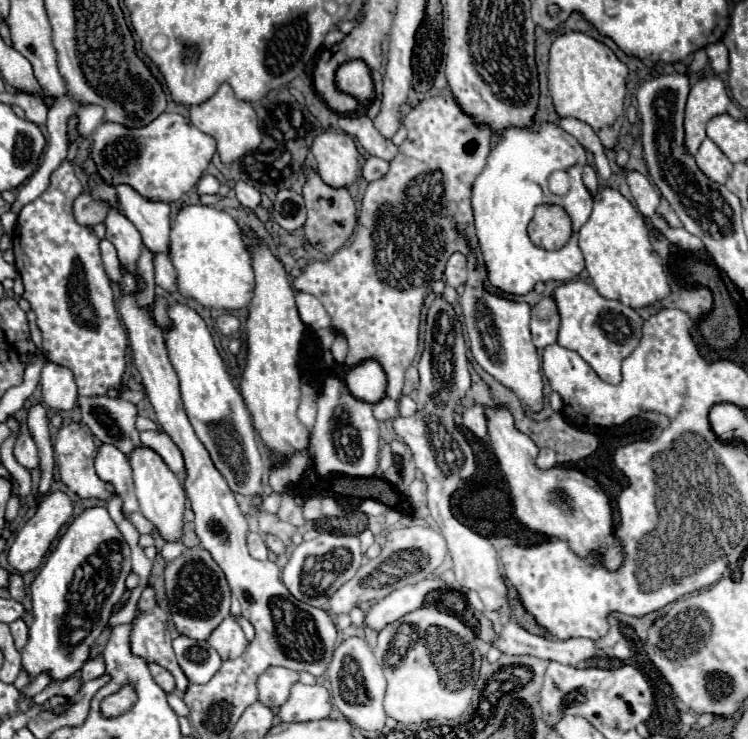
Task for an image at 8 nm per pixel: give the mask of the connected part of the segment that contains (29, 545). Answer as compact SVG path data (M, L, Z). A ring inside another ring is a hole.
M50 492L42 498L42 502L38 504L38 510L36 514L22 526L22 530L16 534L14 538L14 544L10 546L8 550L8 564L16 570L16 572L32 572L36 570L42 560L44 560L44 554L48 552L52 540L58 536L60 528L66 524L66 520L72 516L72 502L68 500L68 496L64 492Z

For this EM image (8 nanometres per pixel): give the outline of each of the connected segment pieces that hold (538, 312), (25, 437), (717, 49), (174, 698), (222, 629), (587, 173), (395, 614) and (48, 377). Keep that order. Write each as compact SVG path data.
M546 296L532 308L530 332L532 332L534 346L542 350L544 346L554 344L558 336L558 326L560 326L560 316L556 310L556 304L550 296Z
M24 432L24 434L18 436L18 440L14 444L14 456L28 470L32 470L32 468L38 466L38 448L36 448L36 444L34 444L34 440L32 440L30 434Z
M714 42L706 46L706 54L710 60L710 66L716 74L728 72L728 48L722 42Z
M170 692L168 694L168 700L170 700L170 706L172 706L172 710L178 714L178 716L186 716L190 710L186 708L186 704L184 704L184 700L176 694L176 692Z
M228 616L210 634L208 644L212 648L216 648L216 652L220 654L222 660L228 660L228 658L238 658L246 650L248 640L246 640L242 628L238 626L238 622L232 616Z
M584 166L584 174L582 174L582 180L584 180L586 188L588 188L592 194L598 190L598 176L596 176L594 168L590 168L590 166Z
M428 578L428 580L422 580L422 582L390 592L386 598L378 600L364 612L364 626L376 632L382 630L386 624L400 620L404 614L418 610L424 602L424 596L436 588L440 588L440 580Z
M46 362L42 368L40 388L44 402L54 410L72 410L78 400L76 382L68 368L58 366L54 362Z

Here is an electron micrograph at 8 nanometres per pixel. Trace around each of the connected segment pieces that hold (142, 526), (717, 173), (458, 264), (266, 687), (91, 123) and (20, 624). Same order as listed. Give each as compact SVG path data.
M134 512L132 516L130 516L130 522L136 526L136 530L140 532L140 534L152 534L156 528L154 528L154 524L150 524L150 520L146 520L140 512Z
M706 138L696 154L696 162L698 162L698 168L714 182L718 184L724 184L730 170L732 170L732 162L724 156L724 152L710 140Z
M454 252L448 262L446 262L446 270L444 270L444 278L446 284L458 288L466 282L466 258L460 252Z
M268 668L258 678L258 700L268 708L278 708L286 702L294 682L298 682L298 672L288 668Z
M80 106L76 110L76 116L80 120L78 130L82 134L82 138L88 138L104 120L104 110L100 106Z
M16 620L10 624L10 630L12 630L12 636L14 636L14 642L16 642L16 648L22 650L28 642L28 626L24 620Z

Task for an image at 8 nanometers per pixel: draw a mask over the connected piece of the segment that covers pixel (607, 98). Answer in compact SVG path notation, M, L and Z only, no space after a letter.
M572 30L560 34L550 48L548 90L558 116L574 116L594 128L606 150L614 150L624 120L628 66L616 54L590 34Z

